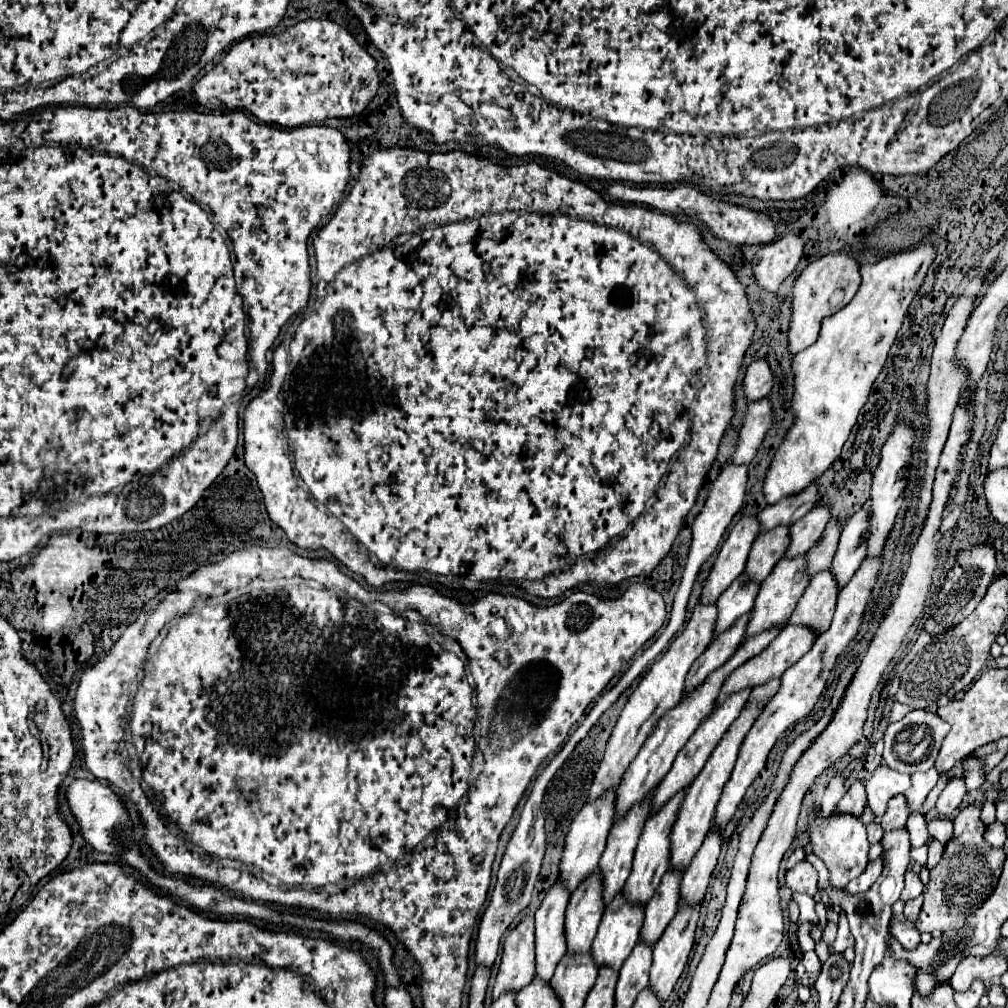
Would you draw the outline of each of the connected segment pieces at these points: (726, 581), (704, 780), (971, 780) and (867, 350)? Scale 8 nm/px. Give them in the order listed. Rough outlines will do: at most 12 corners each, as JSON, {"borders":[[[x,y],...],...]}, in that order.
{"borders":[[[758,515],[734,525],[708,575],[702,603],[716,603],[744,571]],[[780,677],[752,689],[686,791],[670,867],[686,869],[716,817],[740,745]],[[968,757],[962,765],[966,771],[968,791],[986,781],[986,773],[978,759]],[[936,259],[860,267],[854,299],[796,353],[796,415],[768,505],[840,455]]]}

